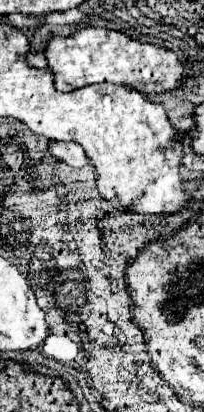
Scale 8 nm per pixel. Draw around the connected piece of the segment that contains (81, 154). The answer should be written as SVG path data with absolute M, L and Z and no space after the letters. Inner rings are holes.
M51 141L49 143L49 151L57 161L63 161L71 167L83 167L87 165L87 157L81 145L77 143L63 143L63 141Z

